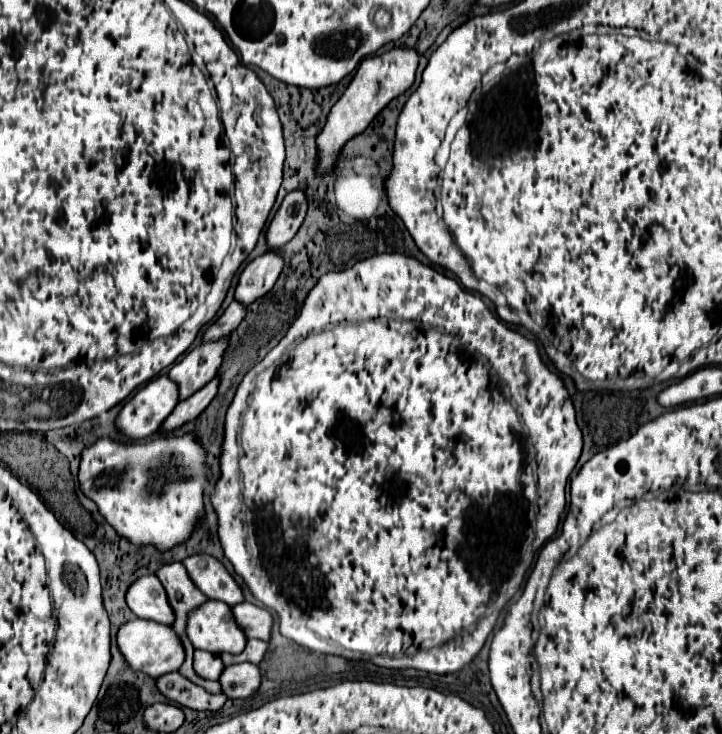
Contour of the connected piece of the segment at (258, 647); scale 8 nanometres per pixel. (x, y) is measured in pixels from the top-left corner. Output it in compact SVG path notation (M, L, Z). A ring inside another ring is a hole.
M254 639L254 641L248 641L246 649L244 649L240 655L224 653L224 655L220 655L220 657L224 659L224 665L236 665L236 663L244 663L244 661L250 661L250 663L256 663L256 665L258 665L258 663L264 659L266 651L268 651L268 643Z

